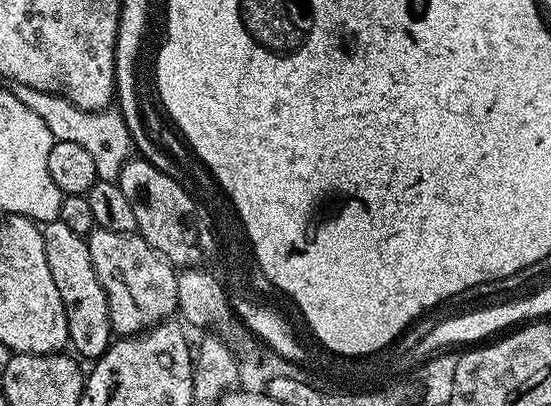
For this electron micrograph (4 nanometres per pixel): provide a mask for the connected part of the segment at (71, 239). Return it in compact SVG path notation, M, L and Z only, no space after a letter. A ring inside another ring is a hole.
M60 218L48 221L41 228L41 233L51 278L55 278L59 298L63 298L63 310L67 310L69 344L78 357L86 356L89 362L96 362L109 349L115 333L107 308L107 294L95 274L95 266L91 266L89 241L86 237L75 234L75 230L71 230L71 226L67 226L67 222Z

